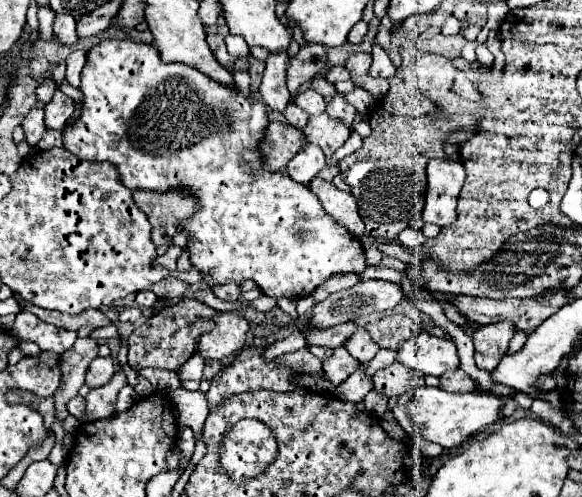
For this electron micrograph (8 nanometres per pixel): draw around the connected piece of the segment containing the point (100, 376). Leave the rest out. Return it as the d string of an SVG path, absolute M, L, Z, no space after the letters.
M96 357L88 371L86 371L86 385L90 389L96 389L100 385L106 385L114 375L114 363L112 357Z

